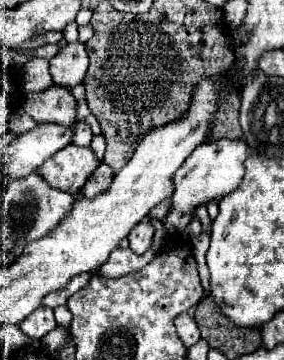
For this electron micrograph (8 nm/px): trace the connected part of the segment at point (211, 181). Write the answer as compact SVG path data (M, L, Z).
M221 138L211 144L199 146L187 160L181 170L177 170L177 190L173 192L173 210L163 220L167 232L183 232L183 228L193 218L193 208L199 204L207 204L211 200L219 200L221 196L233 192L243 176L245 176L245 160L247 160L247 146L243 140L229 140Z

